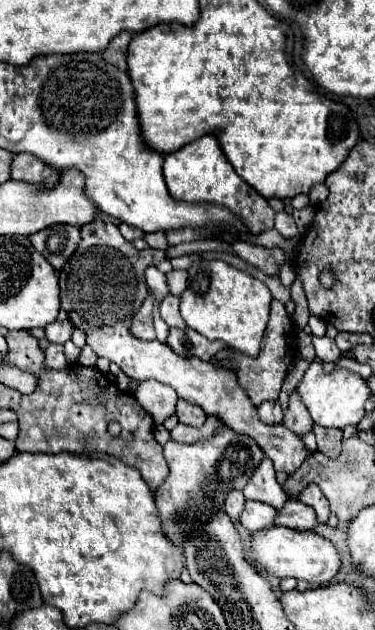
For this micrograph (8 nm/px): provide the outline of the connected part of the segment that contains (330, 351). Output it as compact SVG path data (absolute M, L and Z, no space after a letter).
M313 336L313 346L315 346L317 356L319 356L323 362L335 364L335 362L339 360L339 356L341 356L341 350L337 348L335 340L331 340L331 338L327 338L327 336L323 336L323 338Z

